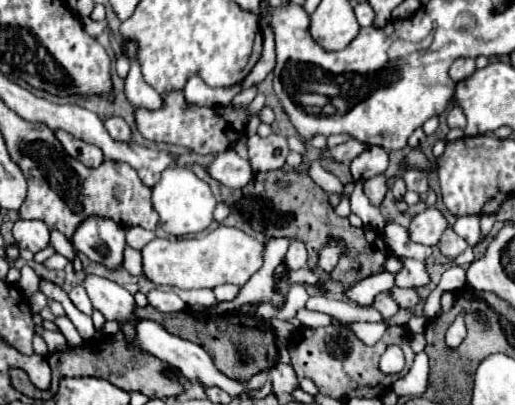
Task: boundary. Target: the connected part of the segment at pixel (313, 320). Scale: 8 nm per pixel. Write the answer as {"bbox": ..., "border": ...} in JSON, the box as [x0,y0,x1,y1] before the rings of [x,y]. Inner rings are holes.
{"bbox":[296,308,340,328],"border":[[[306,308],[298,310],[296,318],[300,320],[300,324],[304,324],[308,328],[320,328],[320,326],[328,326],[328,324],[340,324],[332,316],[326,316],[326,314],[320,314],[320,312],[310,312]]]}

